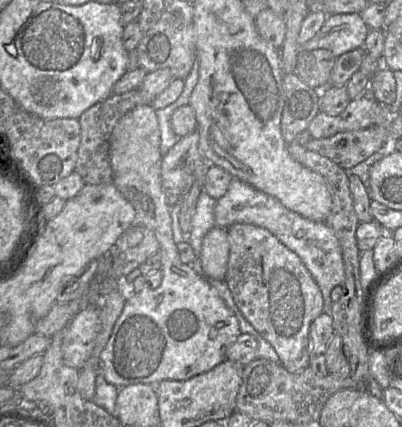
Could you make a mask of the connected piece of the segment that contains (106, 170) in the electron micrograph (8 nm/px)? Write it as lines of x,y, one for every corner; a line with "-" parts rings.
139,89
122,94
111,94
108,98
88,108
78,118
81,127
81,141
77,152
75,172
80,174
85,184
112,183
113,171
110,163
110,136
118,120
138,105
151,105
156,96
145,96

